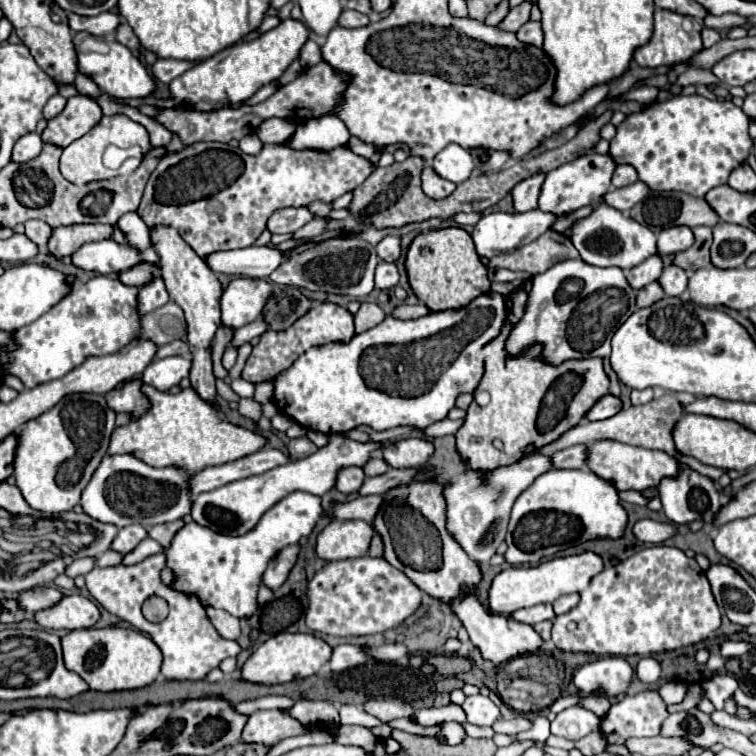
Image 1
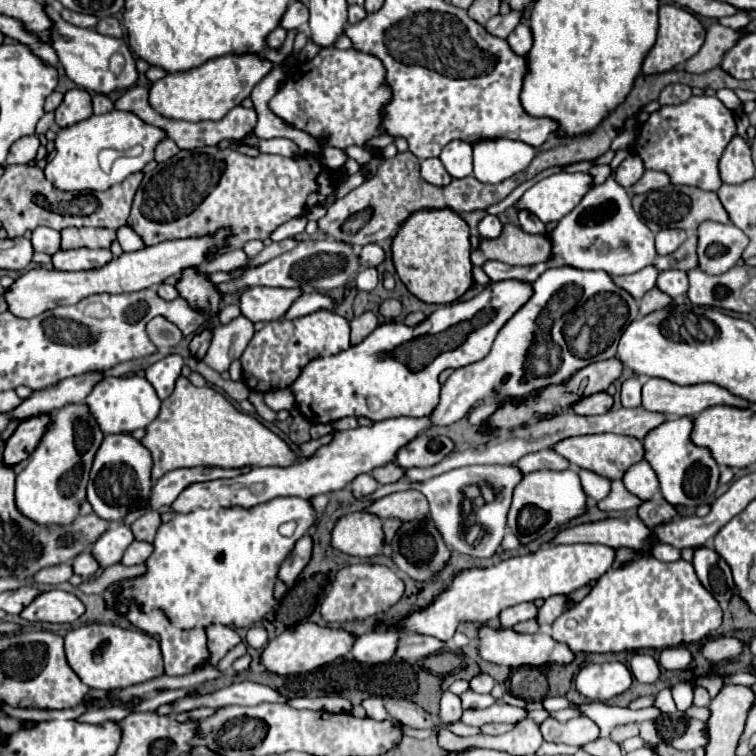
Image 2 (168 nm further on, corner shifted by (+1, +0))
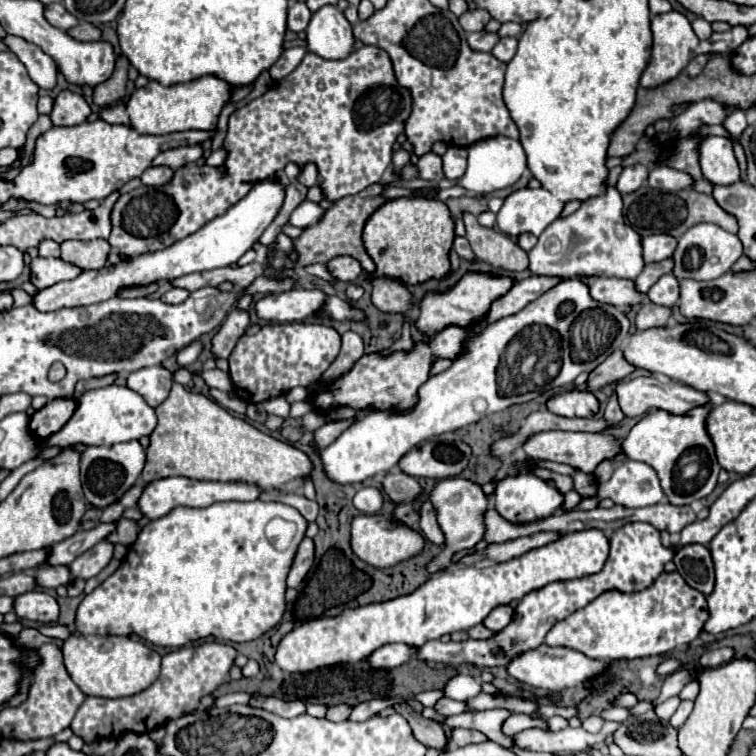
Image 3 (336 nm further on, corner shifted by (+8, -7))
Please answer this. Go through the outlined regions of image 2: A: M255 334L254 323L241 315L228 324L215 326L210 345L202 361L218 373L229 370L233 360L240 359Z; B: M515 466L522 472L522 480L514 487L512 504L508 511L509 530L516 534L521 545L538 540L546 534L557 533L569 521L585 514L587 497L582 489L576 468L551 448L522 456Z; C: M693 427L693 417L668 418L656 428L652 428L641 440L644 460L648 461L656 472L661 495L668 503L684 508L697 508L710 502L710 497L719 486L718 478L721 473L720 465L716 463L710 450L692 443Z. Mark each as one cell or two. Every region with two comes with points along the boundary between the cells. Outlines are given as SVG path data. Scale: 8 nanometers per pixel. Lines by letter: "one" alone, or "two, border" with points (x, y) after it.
A: one
B: two, border (571, 468), (560, 470), (537, 469), (523, 475)
C: one

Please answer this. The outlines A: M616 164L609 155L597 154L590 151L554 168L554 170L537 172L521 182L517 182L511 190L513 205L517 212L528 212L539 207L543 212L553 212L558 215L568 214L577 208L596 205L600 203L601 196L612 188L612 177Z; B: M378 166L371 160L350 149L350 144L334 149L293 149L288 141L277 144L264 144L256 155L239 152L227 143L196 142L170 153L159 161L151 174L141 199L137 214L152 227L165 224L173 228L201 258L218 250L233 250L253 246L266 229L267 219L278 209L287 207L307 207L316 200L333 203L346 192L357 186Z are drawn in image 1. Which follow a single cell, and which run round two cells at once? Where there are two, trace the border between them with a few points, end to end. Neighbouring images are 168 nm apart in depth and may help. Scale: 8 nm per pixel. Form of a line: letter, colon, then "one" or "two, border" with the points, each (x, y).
A: two, border (546, 173), (537, 198), (538, 206)
B: one

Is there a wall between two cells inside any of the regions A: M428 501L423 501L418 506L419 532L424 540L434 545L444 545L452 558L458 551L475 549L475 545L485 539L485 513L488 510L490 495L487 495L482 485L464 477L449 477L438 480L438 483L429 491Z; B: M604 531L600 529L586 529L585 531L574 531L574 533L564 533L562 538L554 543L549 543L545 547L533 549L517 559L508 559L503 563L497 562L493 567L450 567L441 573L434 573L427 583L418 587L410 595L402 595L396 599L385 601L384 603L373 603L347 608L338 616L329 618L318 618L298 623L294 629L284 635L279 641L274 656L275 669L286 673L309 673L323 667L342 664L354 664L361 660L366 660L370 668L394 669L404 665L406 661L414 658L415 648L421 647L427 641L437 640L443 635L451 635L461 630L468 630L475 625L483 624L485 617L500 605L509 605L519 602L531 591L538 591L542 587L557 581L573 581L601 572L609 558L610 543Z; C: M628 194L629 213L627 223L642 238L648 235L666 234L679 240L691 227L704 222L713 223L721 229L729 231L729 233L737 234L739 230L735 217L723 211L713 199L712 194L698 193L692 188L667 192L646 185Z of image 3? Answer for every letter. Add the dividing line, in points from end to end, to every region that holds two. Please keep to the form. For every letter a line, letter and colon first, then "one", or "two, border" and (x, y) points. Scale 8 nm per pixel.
A: two, border (429, 500), (436, 523), (442, 532), (444, 544)
B: two, border (414, 648), (402, 642), (390, 642), (379, 646), (366, 659)
C: one

